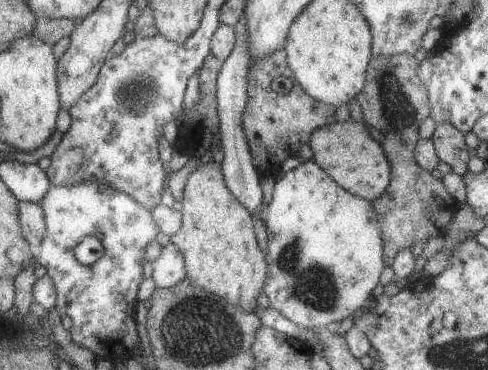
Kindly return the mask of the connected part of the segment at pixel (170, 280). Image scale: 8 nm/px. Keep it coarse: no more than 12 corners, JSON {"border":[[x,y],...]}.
{"border":[[172,243],[152,263],[157,288],[186,278],[184,259]]}

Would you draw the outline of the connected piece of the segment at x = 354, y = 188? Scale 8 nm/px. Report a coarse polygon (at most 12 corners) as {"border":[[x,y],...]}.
{"border":[[364,122],[313,130],[312,160],[369,202],[391,179]]}

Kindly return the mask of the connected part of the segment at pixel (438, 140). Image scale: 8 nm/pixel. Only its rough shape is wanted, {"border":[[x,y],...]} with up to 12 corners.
{"border":[[439,122],[431,136],[438,161],[465,175],[464,134]]}

